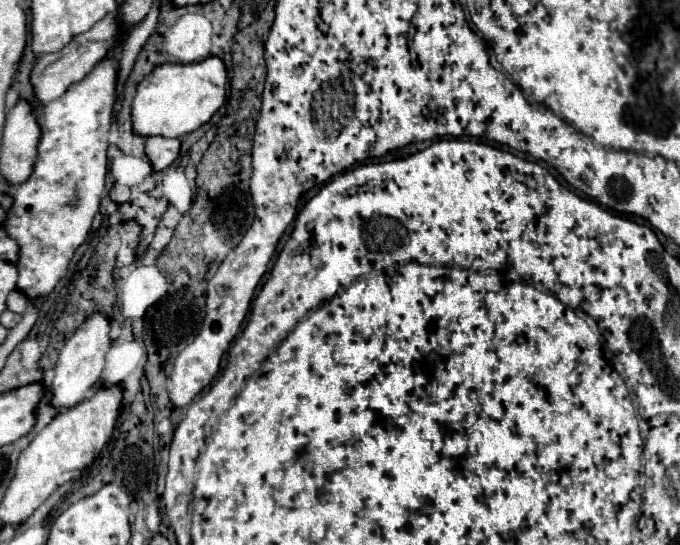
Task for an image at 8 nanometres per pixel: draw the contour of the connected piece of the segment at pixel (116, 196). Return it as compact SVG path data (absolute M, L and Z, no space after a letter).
M113 184L111 192L109 192L109 198L115 202L115 204L123 204L129 200L129 188L127 186L121 186L121 184Z

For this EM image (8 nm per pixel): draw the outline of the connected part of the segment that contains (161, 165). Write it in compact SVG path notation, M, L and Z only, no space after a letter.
M153 136L153 138L145 140L145 154L147 154L149 164L153 166L155 172L171 166L179 154L179 148L181 148L181 142L175 138Z

